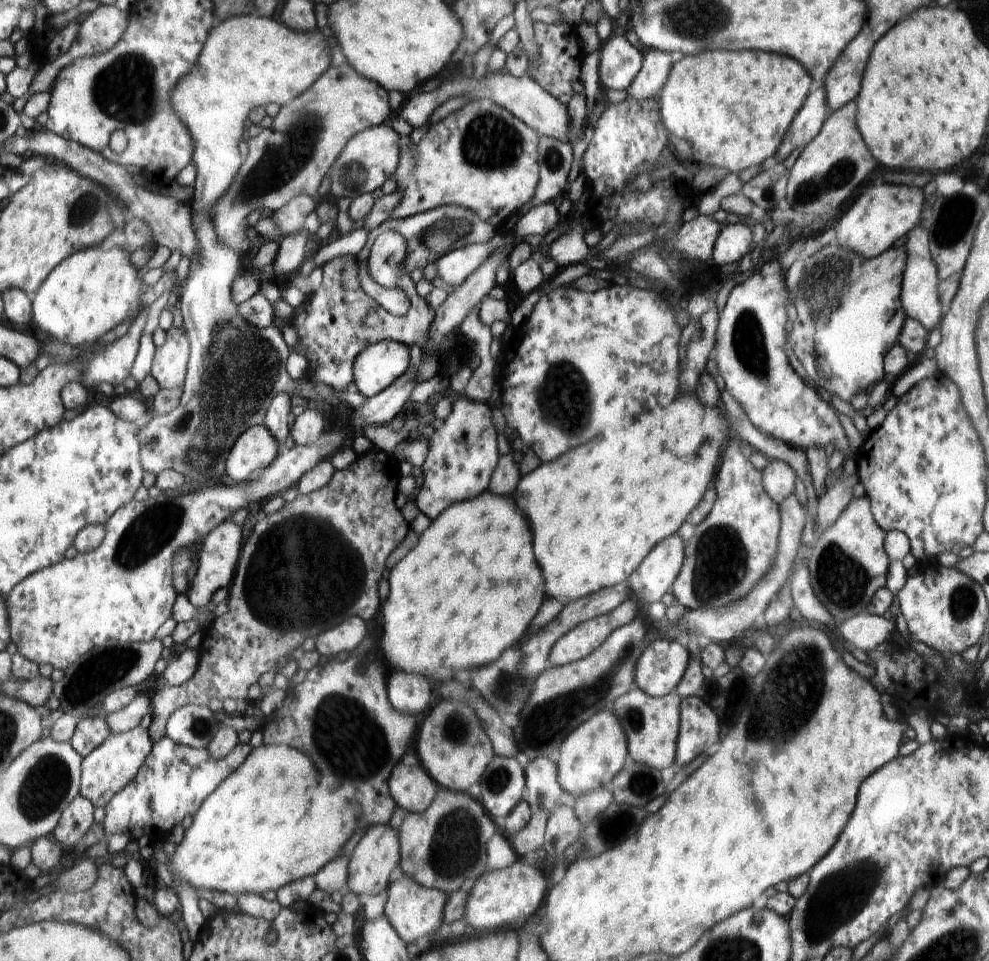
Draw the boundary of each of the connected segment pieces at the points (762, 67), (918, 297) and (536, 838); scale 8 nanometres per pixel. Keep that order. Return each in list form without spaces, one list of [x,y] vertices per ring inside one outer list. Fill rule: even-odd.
[[[706,50],[702,54],[684,55],[671,66],[659,96],[662,122],[665,122],[670,134],[690,144],[695,162],[722,167],[737,174],[745,168],[756,171],[766,158],[775,156],[782,136],[812,90],[812,82],[808,71],[797,60],[772,52]],[[738,122],[742,122],[742,130],[738,130]]]
[[[920,222],[903,239],[907,254],[905,271],[903,272],[900,302],[907,316],[918,320],[931,332],[943,319],[941,302],[938,296],[939,276],[937,264],[931,257],[929,249],[929,232],[925,223]]]
[[[538,809],[532,812],[529,823],[520,831],[512,836],[512,844],[516,852],[520,855],[526,852],[534,852],[543,846],[545,839],[545,826],[550,811]]]

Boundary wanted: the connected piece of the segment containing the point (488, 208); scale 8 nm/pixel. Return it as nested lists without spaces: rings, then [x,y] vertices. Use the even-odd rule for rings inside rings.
[[[488,99],[469,101],[440,122],[427,124],[426,134],[418,145],[409,139],[403,142],[395,174],[397,189],[403,190],[403,199],[393,210],[391,218],[412,217],[442,205],[456,205],[473,210],[493,228],[500,224],[500,220],[508,221],[534,198],[538,186],[537,146],[542,136],[541,132],[526,126],[509,110]]]

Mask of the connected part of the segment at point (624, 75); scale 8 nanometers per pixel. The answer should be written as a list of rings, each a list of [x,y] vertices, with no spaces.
[[[611,34],[607,42],[602,43],[599,80],[601,87],[626,91],[637,74],[643,68],[642,54],[628,44],[628,40]]]

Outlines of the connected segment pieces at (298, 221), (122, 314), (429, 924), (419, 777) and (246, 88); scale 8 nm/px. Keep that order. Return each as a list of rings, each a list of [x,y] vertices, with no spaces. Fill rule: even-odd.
[[[300,195],[286,203],[277,212],[272,212],[272,216],[278,221],[285,235],[304,232],[304,219],[316,208],[316,205],[316,199]]]
[[[124,246],[101,250],[92,247],[65,258],[31,299],[33,322],[54,340],[73,347],[92,345],[109,333],[132,312],[136,312],[140,296],[140,280],[130,266]]]
[[[405,874],[390,885],[384,916],[406,944],[416,943],[419,938],[432,934],[444,922],[446,904],[442,891],[426,888]]]
[[[400,762],[388,780],[395,804],[408,813],[424,812],[437,793],[438,784],[423,766],[408,766]]]
[[[255,12],[225,18],[210,33],[192,73],[178,84],[172,94],[173,110],[195,142],[196,178],[193,186],[195,193],[192,199],[192,226],[200,243],[201,259],[193,267],[190,265],[189,275],[182,284],[182,296],[178,302],[183,318],[182,327],[189,336],[192,351],[188,360],[188,376],[182,386],[179,406],[162,416],[154,413],[150,422],[138,433],[141,441],[141,465],[145,472],[156,476],[166,469],[172,469],[182,474],[186,480],[200,484],[210,484],[218,477],[225,479],[225,462],[237,438],[246,429],[262,424],[274,397],[284,393],[292,396],[294,402],[304,403],[308,399],[328,402],[328,399],[316,391],[314,382],[301,378],[292,380],[286,374],[284,364],[290,352],[280,332],[274,326],[263,329],[254,326],[240,314],[232,298],[232,286],[239,276],[239,256],[236,251],[226,247],[217,234],[216,223],[213,222],[213,206],[228,192],[240,166],[243,165],[238,154],[238,142],[244,141],[244,130],[232,128],[242,128],[242,122],[248,120],[248,114],[257,106],[266,106],[270,102],[284,106],[312,88],[314,82],[330,67],[331,57],[326,41],[330,34],[318,28],[313,33],[295,31],[284,24],[278,24],[273,18],[260,17]],[[224,118],[230,120],[230,130],[224,126]]]

